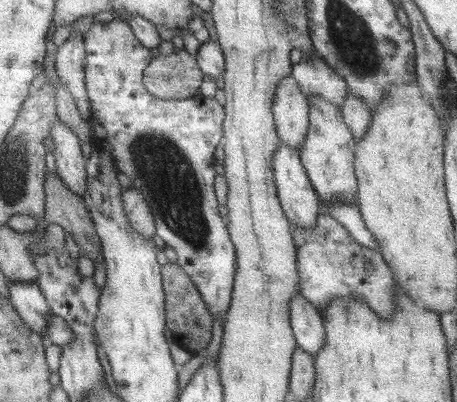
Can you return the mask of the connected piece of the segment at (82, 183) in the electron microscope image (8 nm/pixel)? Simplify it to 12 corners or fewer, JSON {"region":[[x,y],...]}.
{"region":[[56,116],[52,139],[58,172],[74,193],[89,190],[80,136]]}

